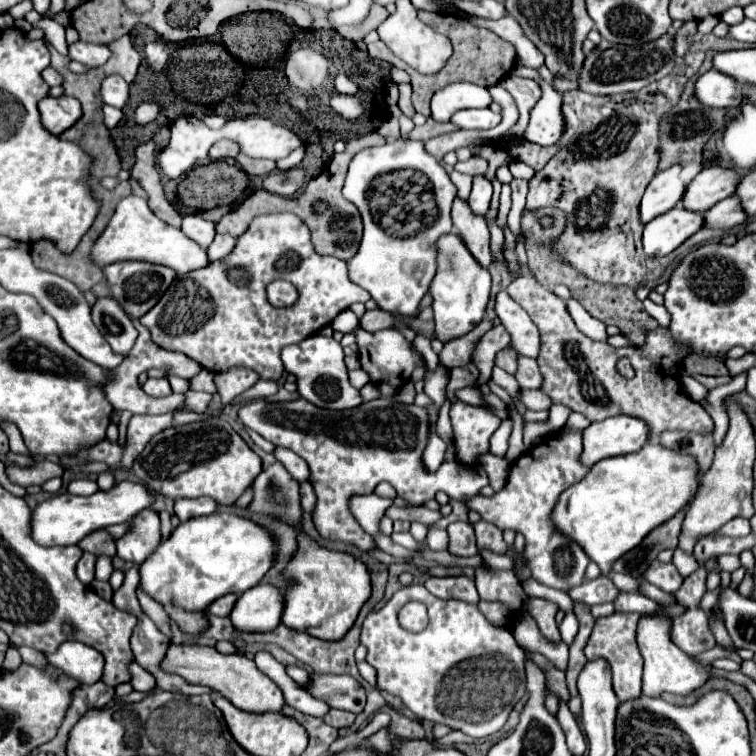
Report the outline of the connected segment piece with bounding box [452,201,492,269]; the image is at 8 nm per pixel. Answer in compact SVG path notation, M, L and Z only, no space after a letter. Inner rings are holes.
M454 201L452 223L460 239L468 247L470 255L484 269L488 269L492 263L492 257L490 257L490 231L484 217L472 217L472 211L468 209L466 201Z

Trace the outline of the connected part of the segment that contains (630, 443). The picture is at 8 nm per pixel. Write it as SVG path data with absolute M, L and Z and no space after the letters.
M630 415L608 417L584 429L582 461L592 467L606 457L636 453L648 439L650 429L642 419Z

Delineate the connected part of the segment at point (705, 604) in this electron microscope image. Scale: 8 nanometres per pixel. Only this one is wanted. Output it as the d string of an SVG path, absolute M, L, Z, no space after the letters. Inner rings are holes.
M720 586L713 591L707 591L700 602L700 607L702 607L706 612L712 610L718 604L720 592Z

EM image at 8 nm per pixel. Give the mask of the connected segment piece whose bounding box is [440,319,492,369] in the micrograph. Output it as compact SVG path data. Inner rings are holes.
M484 319L480 325L476 325L476 329L472 329L472 333L456 339L456 341L450 341L444 345L442 353L440 353L440 361L444 365L448 365L450 369L452 367L464 367L472 361L472 353L474 353L474 347L476 343L480 341L480 337L492 329L492 321L490 319Z

